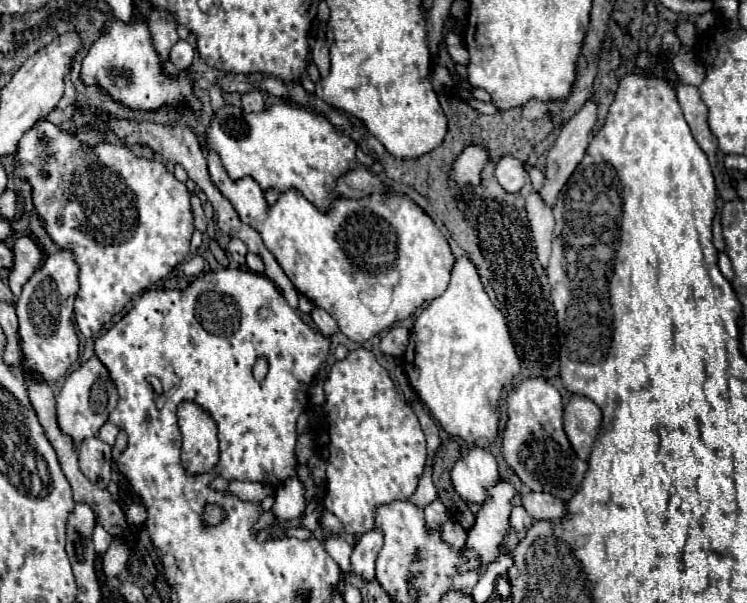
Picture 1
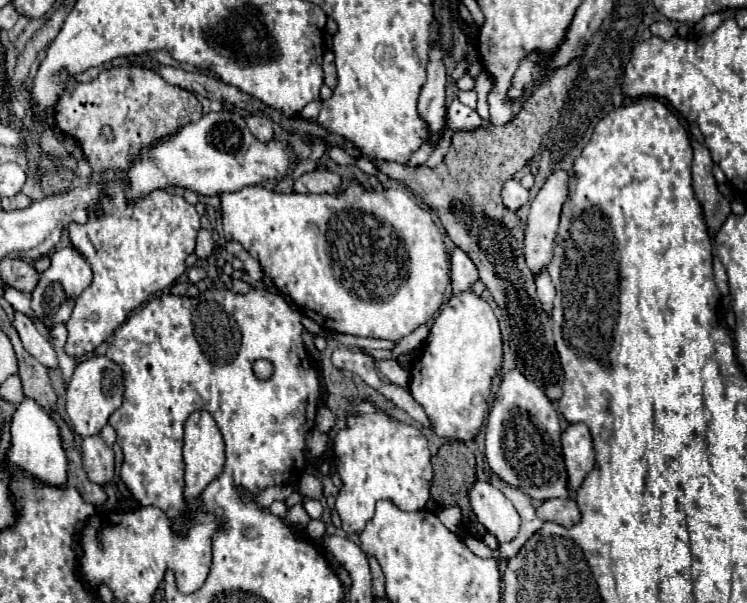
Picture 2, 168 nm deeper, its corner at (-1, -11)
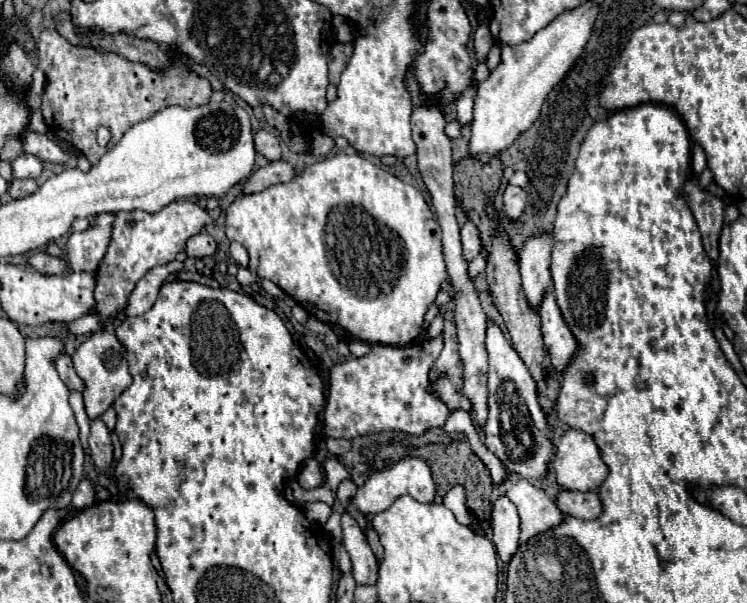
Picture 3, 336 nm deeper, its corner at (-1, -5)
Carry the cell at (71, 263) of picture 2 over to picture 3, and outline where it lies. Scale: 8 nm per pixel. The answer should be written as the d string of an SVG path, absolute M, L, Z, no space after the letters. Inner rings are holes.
M110 212L98 214L94 220L94 226L90 226L84 232L74 232L68 238L68 244L66 244L68 252L64 258L68 258L68 266L72 266L72 272L98 270L98 264L106 254L112 238L114 216L116 214L110 214Z

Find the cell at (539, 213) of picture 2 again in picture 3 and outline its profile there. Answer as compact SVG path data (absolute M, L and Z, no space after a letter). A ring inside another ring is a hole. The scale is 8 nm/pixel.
M540 234L536 238L530 238L518 256L522 290L532 310L540 308L544 294L552 286L550 252L552 252L552 236Z

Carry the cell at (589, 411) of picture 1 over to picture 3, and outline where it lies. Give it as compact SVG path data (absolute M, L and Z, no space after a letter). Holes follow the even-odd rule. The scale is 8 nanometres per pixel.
M568 430L560 438L552 466L556 470L558 484L566 490L598 490L608 476L608 466L600 458L592 436L578 430Z

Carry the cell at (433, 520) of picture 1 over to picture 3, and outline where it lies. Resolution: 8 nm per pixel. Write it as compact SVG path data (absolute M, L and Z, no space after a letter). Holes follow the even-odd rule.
M456 485L451 488L443 497L443 504L451 510L460 524L468 526L473 522L474 516L467 509L466 496L462 486Z

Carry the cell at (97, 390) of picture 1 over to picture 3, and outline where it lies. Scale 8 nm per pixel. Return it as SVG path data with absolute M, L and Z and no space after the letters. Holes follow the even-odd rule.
M98 330L88 340L84 340L80 348L74 352L72 362L76 372L86 384L82 396L84 396L84 404L90 420L98 418L132 384L132 376L128 372L128 362L126 362L126 348L110 330Z

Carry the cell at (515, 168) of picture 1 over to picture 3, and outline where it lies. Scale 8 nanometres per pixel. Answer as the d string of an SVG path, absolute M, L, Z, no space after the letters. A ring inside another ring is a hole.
M510 184L506 186L506 190L504 190L504 212L512 222L518 222L522 210L526 206L526 198L528 198L528 194L522 188L510 186Z

